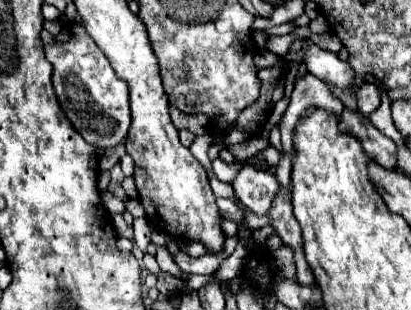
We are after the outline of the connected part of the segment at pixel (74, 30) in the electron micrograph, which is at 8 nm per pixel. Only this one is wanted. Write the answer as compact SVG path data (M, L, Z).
M72 25L46 45L46 59L52 63L52 85L58 95L60 107L74 125L74 129L94 147L108 149L126 141L130 129L130 97L128 85L110 67L108 57L94 45L94 39L82 29Z

